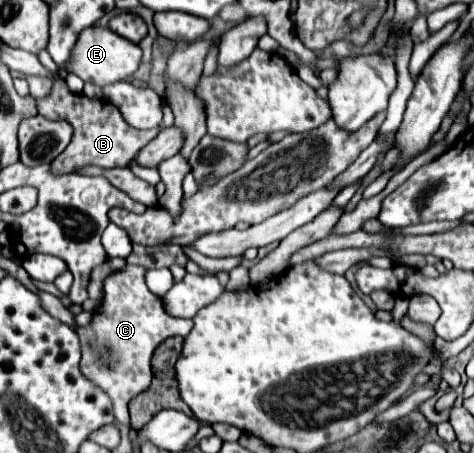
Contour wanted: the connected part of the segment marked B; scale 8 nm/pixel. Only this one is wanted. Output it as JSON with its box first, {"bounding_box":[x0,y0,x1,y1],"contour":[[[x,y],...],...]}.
{"bounding_box":[38,79,160,175],"contour":[[[58,79],[52,87],[52,93],[44,99],[38,99],[38,113],[50,121],[68,121],[74,127],[74,137],[70,145],[50,163],[52,175],[70,175],[78,169],[84,169],[88,165],[102,167],[102,169],[114,169],[114,167],[128,167],[130,159],[148,145],[160,129],[130,129],[130,126],[122,119],[118,108],[110,102],[102,99],[90,99],[86,95],[74,95],[64,79]]]}

